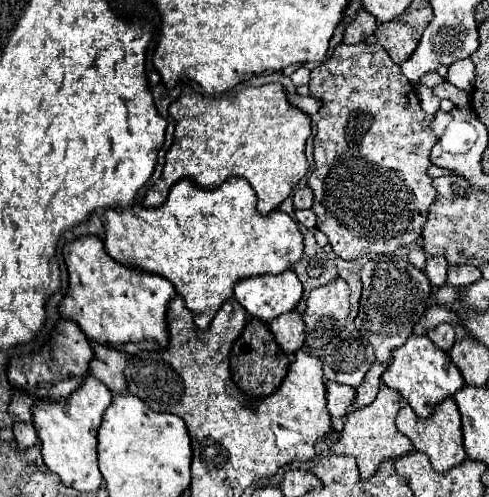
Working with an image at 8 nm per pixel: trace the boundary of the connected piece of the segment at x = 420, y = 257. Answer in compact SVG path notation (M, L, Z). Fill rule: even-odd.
M423 240L421 242L415 242L415 246L411 248L409 252L409 262L417 268L423 268L423 262L425 262L425 250L423 250Z

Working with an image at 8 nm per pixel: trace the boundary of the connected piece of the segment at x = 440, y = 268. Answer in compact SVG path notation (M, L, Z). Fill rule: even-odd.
M429 256L425 262L425 274L431 280L431 286L443 286L447 278L447 260L443 256Z

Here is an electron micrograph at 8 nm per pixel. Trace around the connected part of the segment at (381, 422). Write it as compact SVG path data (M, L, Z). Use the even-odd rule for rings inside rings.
M381 386L377 398L371 404L367 404L359 410L353 410L347 416L345 426L339 432L339 440L331 446L335 454L349 454L357 460L361 480L369 480L371 476L375 476L379 470L379 464L383 460L397 460L397 458L413 452L413 444L409 442L409 438L403 436L395 428L395 416L399 412L399 408L401 408L399 394L389 390L387 386Z

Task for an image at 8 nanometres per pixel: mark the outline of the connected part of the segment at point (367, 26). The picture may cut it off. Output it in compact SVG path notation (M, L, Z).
M359 10L355 14L355 18L345 26L345 36L343 42L345 44L357 44L363 42L367 36L371 36L377 28L377 20L367 12L367 10Z

